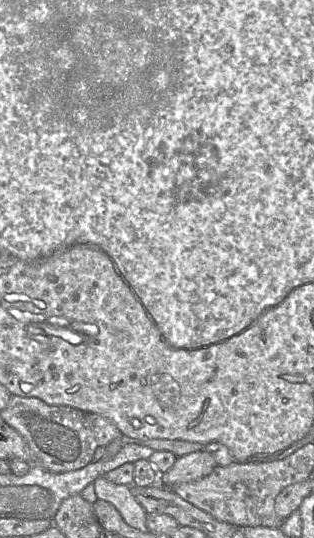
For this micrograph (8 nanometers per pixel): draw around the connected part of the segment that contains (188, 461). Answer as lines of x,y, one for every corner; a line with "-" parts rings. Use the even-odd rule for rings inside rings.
205,450
194,451
176,458
173,466
159,474
158,482
165,487
201,479
217,465
212,454

